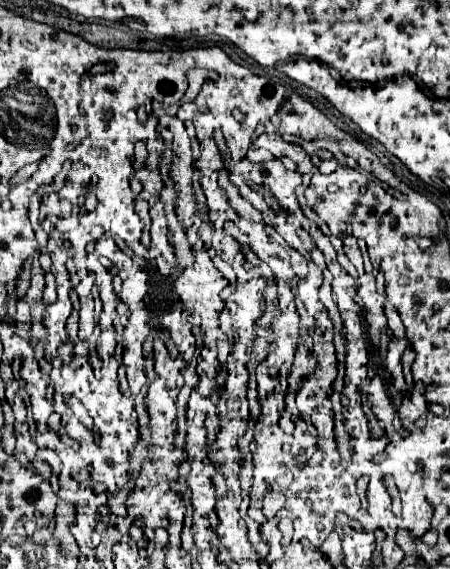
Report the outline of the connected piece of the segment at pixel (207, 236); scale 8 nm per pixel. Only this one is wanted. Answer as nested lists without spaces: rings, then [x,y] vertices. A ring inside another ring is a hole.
[[[211,220],[203,221],[200,229],[199,229],[199,236],[201,240],[204,243],[204,246],[206,249],[209,249],[211,247],[212,243],[212,236],[215,232],[215,227],[213,226],[213,223]]]

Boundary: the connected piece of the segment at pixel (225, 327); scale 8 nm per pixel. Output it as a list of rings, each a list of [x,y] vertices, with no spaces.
[[[224,308],[219,317],[220,329],[225,332],[227,336],[233,336],[235,333],[235,328],[232,325],[232,317],[227,308]]]

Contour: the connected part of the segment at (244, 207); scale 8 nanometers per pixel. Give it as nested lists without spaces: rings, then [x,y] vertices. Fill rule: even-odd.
[[[225,169],[219,171],[218,183],[228,194],[229,205],[239,215],[246,215],[256,222],[262,221],[262,214],[240,195],[238,187],[229,180],[229,174]]]

